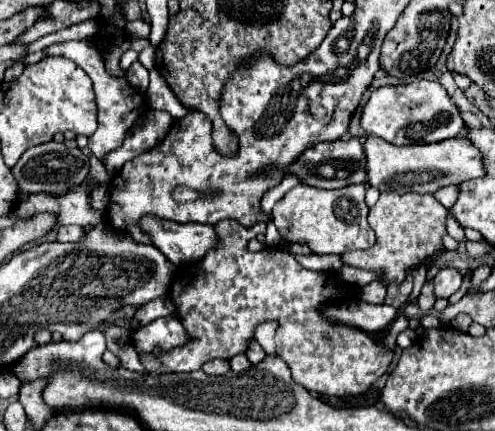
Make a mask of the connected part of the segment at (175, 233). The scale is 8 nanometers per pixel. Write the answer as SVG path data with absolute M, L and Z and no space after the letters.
M146 216L142 218L142 226L146 234L152 234L152 242L158 250L176 266L200 262L204 254L220 244L212 224L174 224Z

